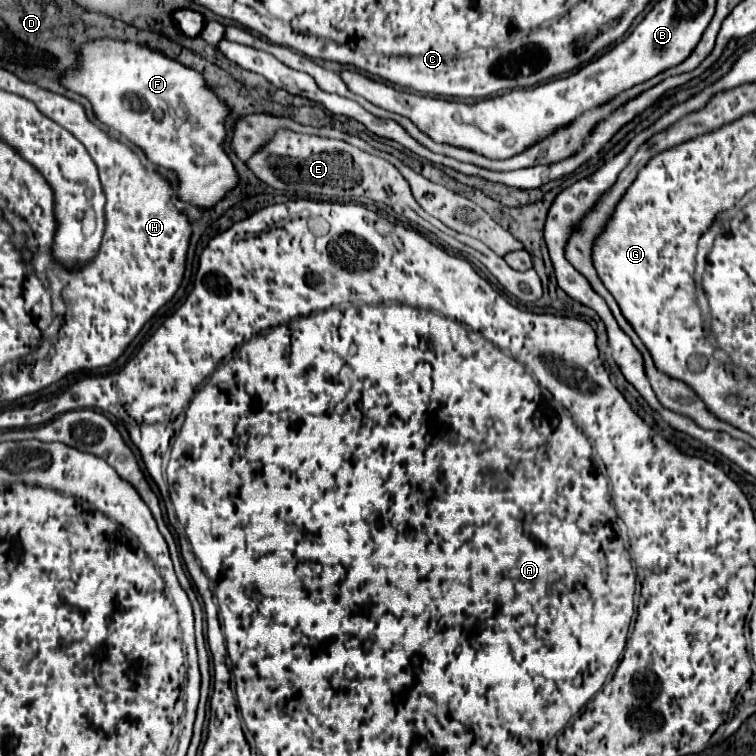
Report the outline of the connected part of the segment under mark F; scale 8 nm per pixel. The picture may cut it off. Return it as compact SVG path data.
M108 38L86 44L84 50L80 50L80 60L82 66L64 76L64 86L90 98L100 122L140 146L154 164L172 168L180 178L182 200L192 202L200 208L210 208L236 186L236 170L226 150L222 148L226 136L224 118L228 116L228 108L210 88L204 86L204 78L196 70L190 70L146 46L138 46L132 42L112 42Z

